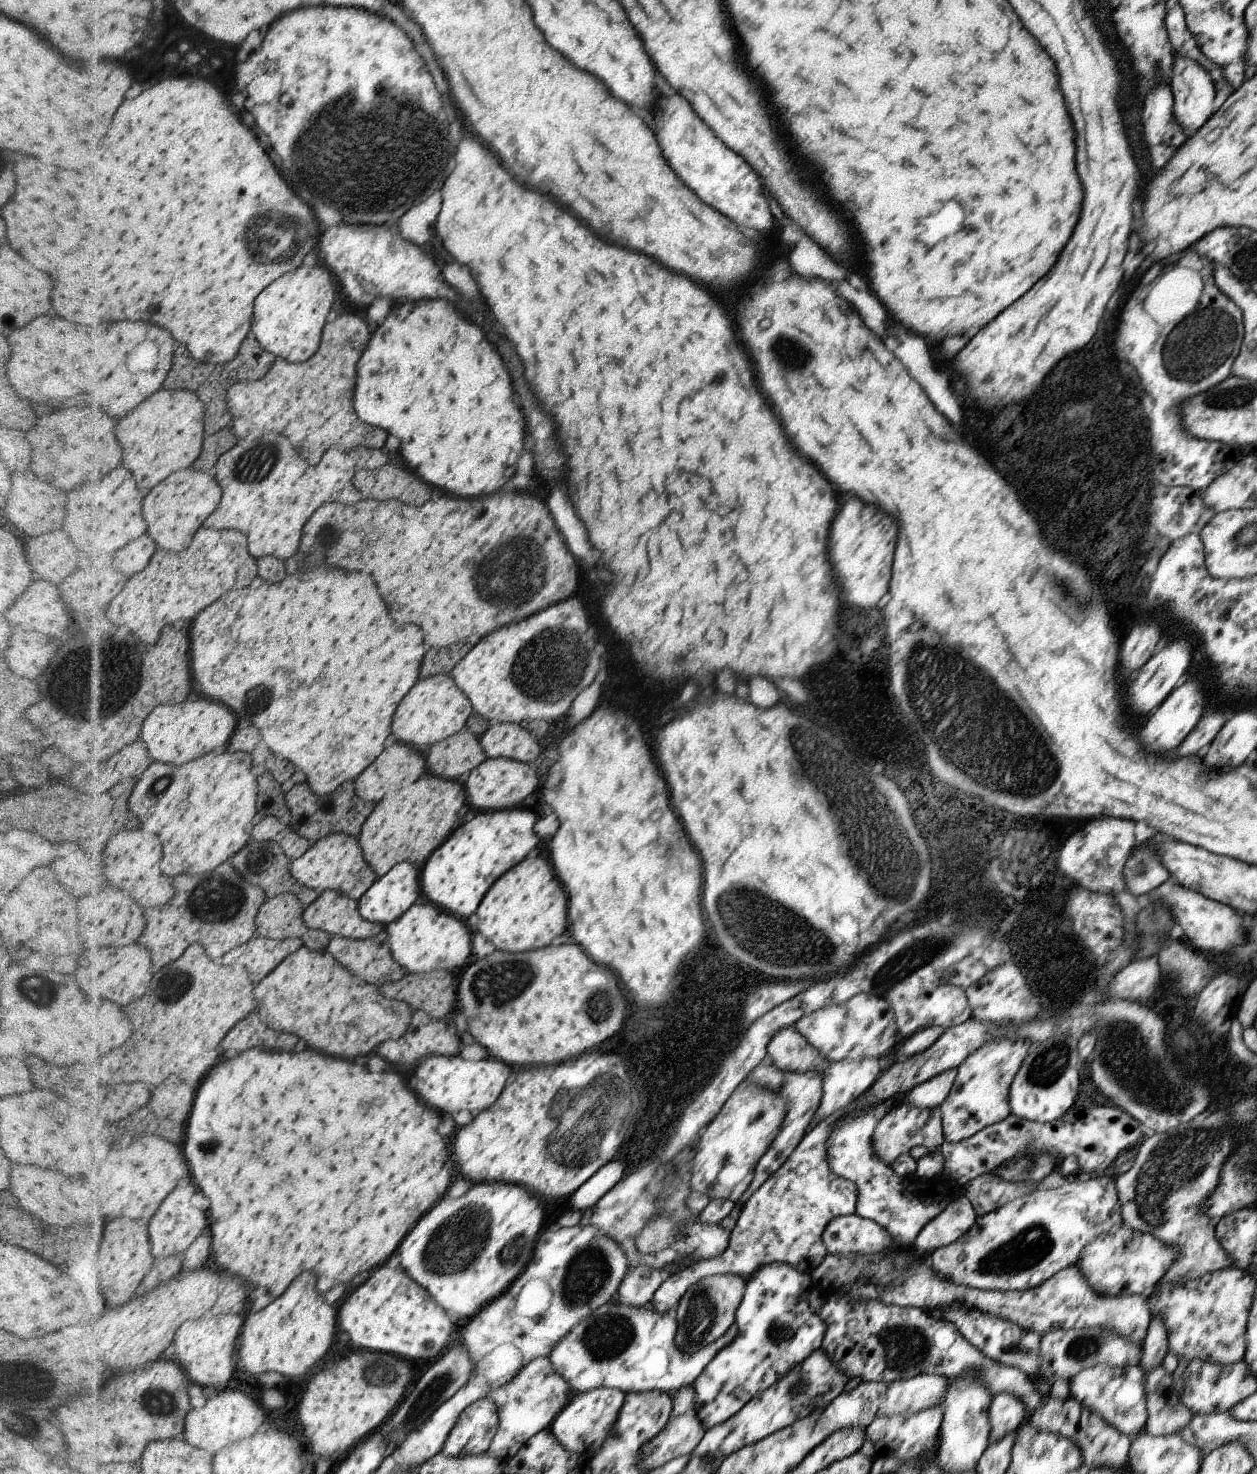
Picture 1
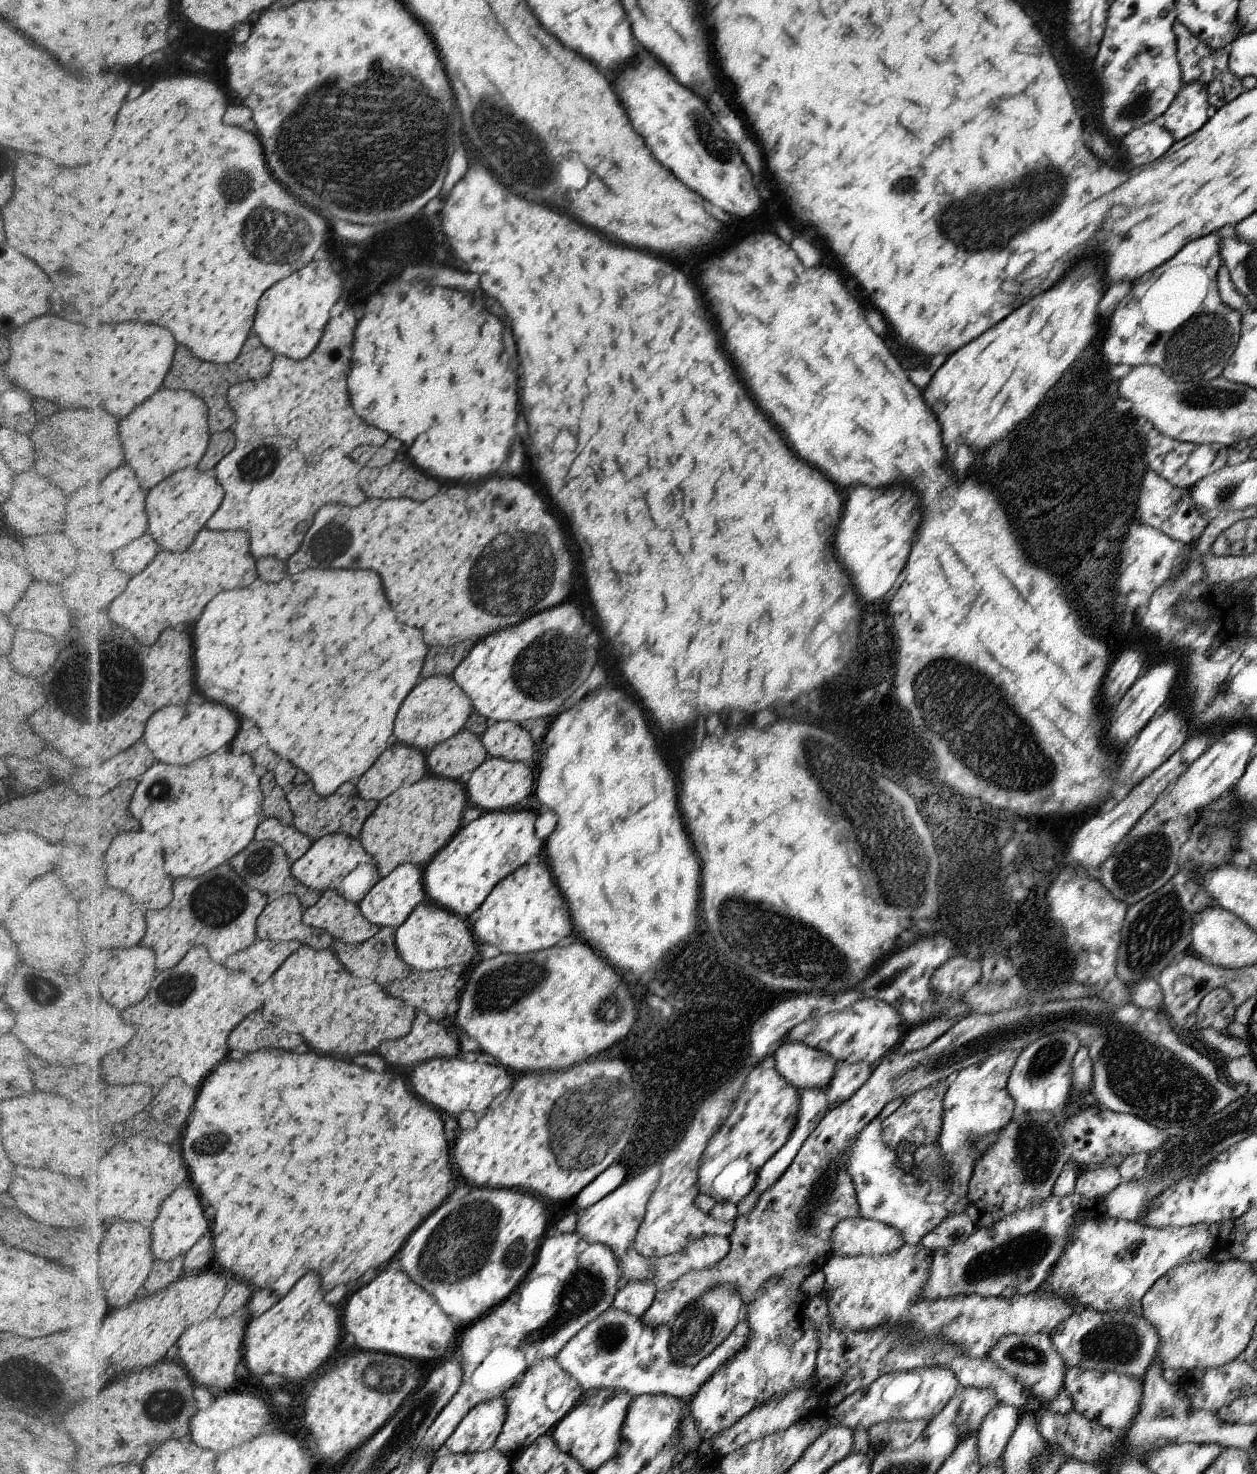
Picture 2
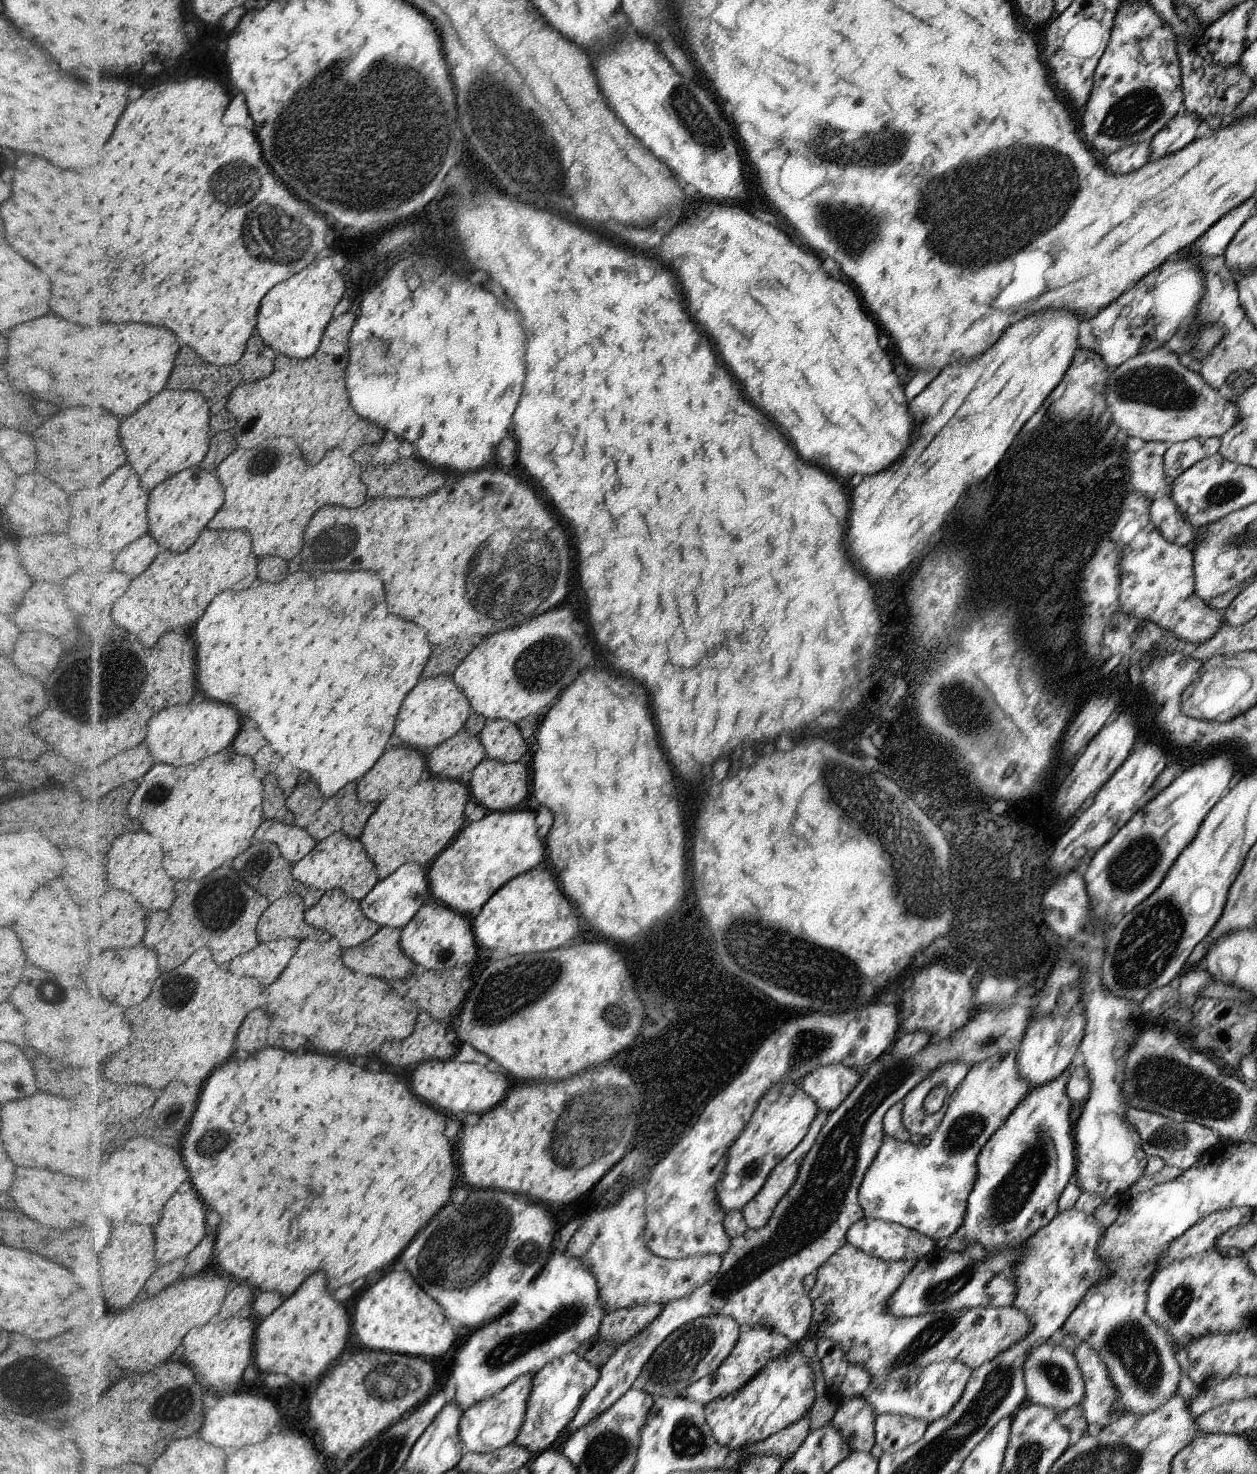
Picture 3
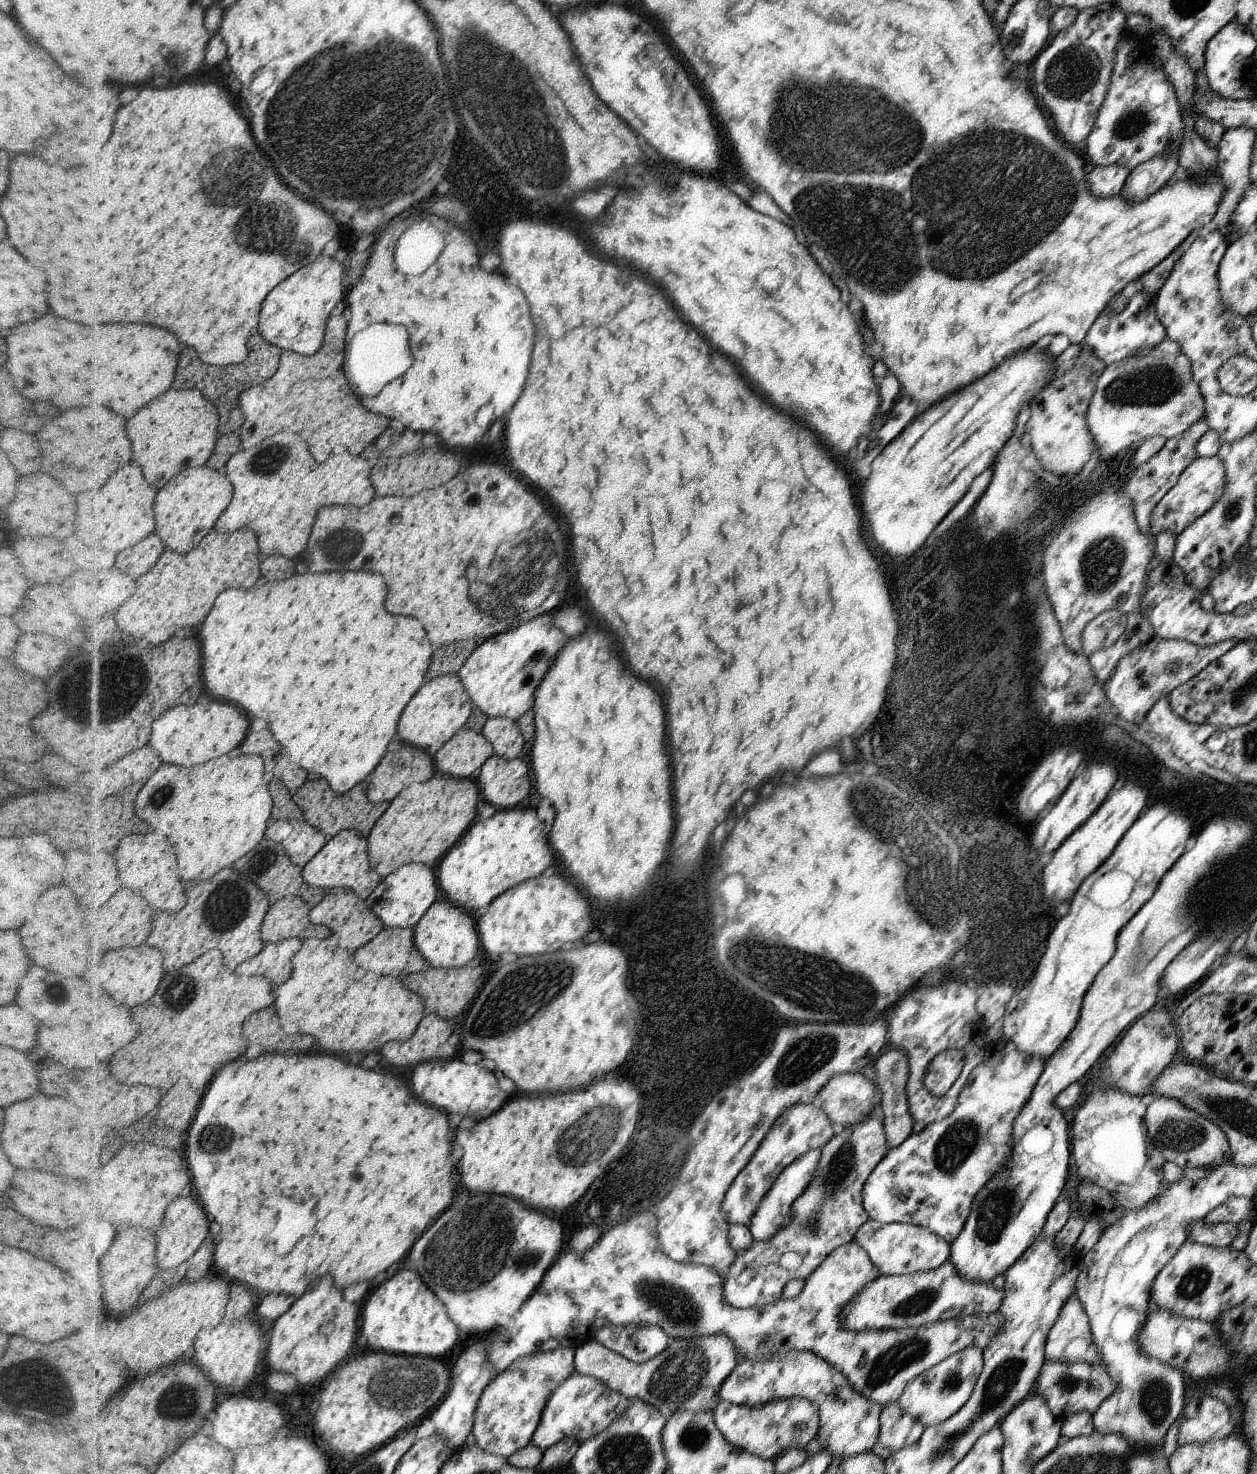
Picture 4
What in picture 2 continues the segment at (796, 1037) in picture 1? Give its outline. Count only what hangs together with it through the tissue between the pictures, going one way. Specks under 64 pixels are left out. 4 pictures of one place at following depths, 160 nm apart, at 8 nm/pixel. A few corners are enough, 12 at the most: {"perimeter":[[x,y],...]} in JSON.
{"perimeter":[[780,1043],[775,1068],[798,1091],[828,1090],[839,1062]]}

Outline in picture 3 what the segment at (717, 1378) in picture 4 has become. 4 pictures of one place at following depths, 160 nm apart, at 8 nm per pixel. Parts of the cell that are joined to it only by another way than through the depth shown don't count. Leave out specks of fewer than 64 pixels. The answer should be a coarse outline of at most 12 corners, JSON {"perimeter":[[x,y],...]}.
{"perimeter":[[740,1323],[682,1324],[645,1364],[641,1390],[684,1397],[725,1362]]}

